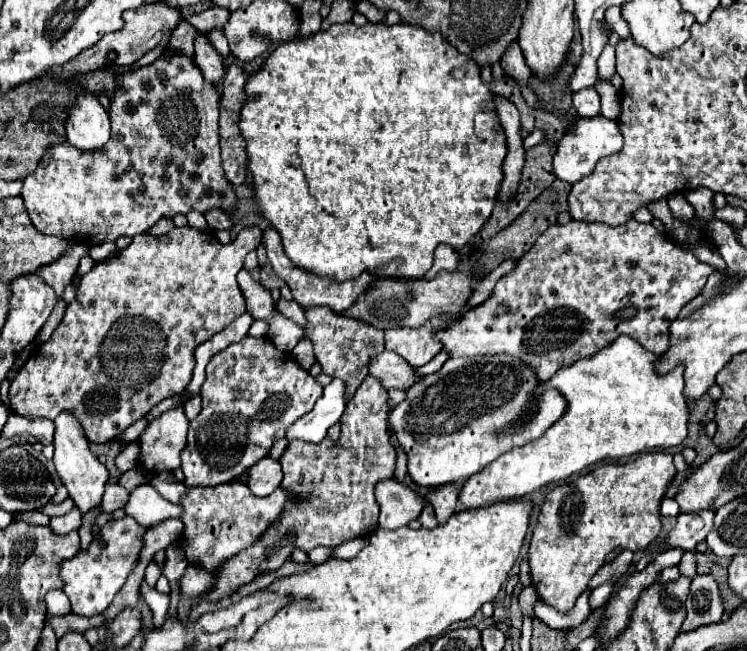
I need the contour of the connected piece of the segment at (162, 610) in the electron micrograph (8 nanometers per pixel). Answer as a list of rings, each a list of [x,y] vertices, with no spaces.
[[[149,589],[149,591],[145,591],[145,593],[153,593],[153,595],[149,595],[147,597],[147,601],[153,597],[153,603],[149,605],[151,607],[151,611],[153,611],[153,621],[155,621],[155,625],[159,627],[159,625],[163,625],[163,621],[165,621],[165,615],[167,615],[167,609],[169,609],[169,597],[167,595],[161,595],[157,589]]]

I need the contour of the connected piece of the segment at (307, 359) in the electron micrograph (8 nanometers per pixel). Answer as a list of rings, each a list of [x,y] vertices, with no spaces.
[[[303,337],[303,339],[299,341],[299,345],[295,345],[293,357],[297,359],[297,363],[299,363],[303,369],[309,369],[309,367],[311,367],[311,363],[315,361],[315,357],[313,357],[313,345],[311,345],[309,337]]]

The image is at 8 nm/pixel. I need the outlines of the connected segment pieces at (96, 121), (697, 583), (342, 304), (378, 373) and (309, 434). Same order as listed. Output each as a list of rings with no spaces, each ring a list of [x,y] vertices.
[[[81,97],[77,109],[71,111],[67,119],[67,141],[79,151],[95,153],[95,149],[105,149],[111,137],[111,121],[105,107],[95,97]]]
[[[695,575],[687,597],[687,619],[681,631],[691,631],[703,625],[719,623],[723,615],[723,601],[713,575]]]
[[[269,227],[269,229],[263,231],[263,235],[261,235],[261,245],[263,245],[265,251],[267,251],[267,259],[271,261],[271,267],[273,267],[273,271],[275,271],[275,275],[281,277],[281,279],[289,285],[289,289],[291,289],[295,301],[297,301],[299,305],[303,305],[303,307],[327,305],[327,307],[331,307],[335,313],[345,313],[345,311],[349,309],[349,305],[355,305],[355,301],[357,301],[361,295],[369,293],[369,289],[371,289],[377,281],[385,279],[385,277],[377,277],[377,275],[373,275],[373,273],[369,273],[369,271],[365,271],[361,277],[351,279],[351,281],[345,281],[345,283],[335,283],[335,281],[329,281],[329,279],[319,279],[319,277],[315,277],[315,275],[311,275],[311,273],[299,269],[297,265],[293,265],[293,263],[287,259],[285,251],[283,251],[283,245],[281,245],[281,237],[279,237],[279,233],[277,233],[273,227]]]
[[[383,351],[377,357],[373,357],[371,359],[371,365],[369,365],[369,373],[373,377],[379,377],[381,385],[387,391],[389,389],[407,391],[407,389],[415,387],[423,379],[423,375],[419,375],[415,371],[415,367],[407,365],[403,361],[403,357],[399,357],[393,351]]]
[[[333,379],[321,399],[315,403],[311,413],[297,419],[289,431],[287,441],[303,439],[303,441],[323,441],[327,437],[327,429],[339,423],[345,411],[345,385],[341,379]]]

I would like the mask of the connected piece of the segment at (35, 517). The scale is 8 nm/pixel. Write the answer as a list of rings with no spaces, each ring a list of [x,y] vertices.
[[[22,511],[17,513],[14,520],[22,520],[35,525],[48,526],[50,517],[38,511]]]

